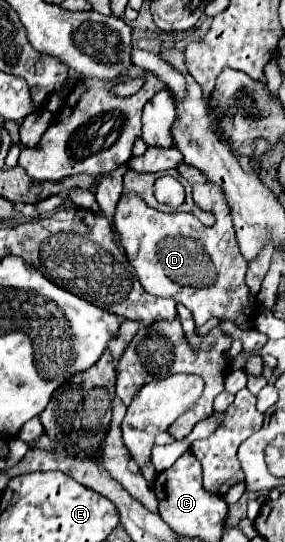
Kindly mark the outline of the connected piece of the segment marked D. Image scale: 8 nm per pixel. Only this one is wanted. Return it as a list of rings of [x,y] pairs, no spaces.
[[[179,164],[175,170],[179,170],[183,178],[189,178],[195,192],[195,202],[201,208],[217,208],[217,224],[213,228],[203,226],[201,232],[201,224],[195,216],[185,212],[159,212],[149,208],[141,196],[131,192],[129,196],[121,196],[113,214],[113,230],[117,234],[119,246],[125,250],[131,266],[135,268],[141,286],[149,294],[181,302],[191,310],[197,326],[203,326],[213,316],[237,324],[251,324],[257,306],[249,310],[249,288],[245,284],[247,262],[237,248],[225,194],[193,166]]]

